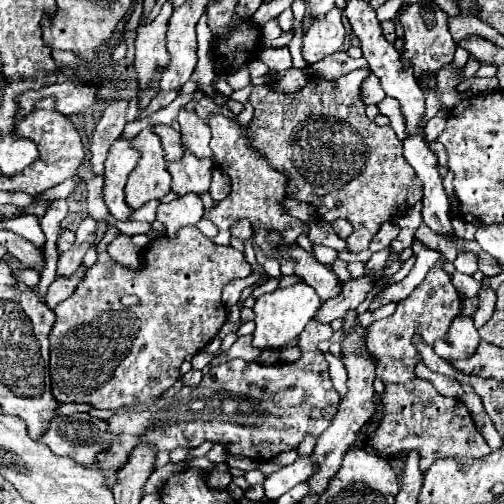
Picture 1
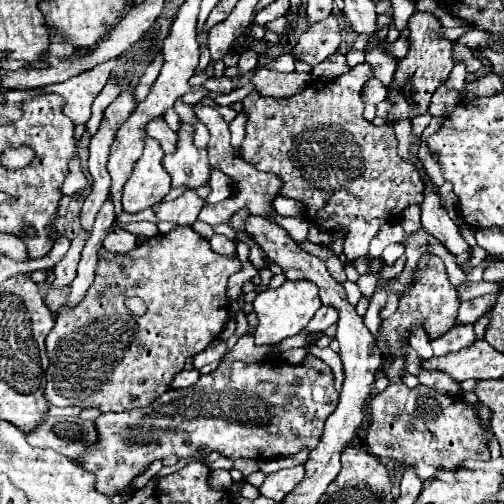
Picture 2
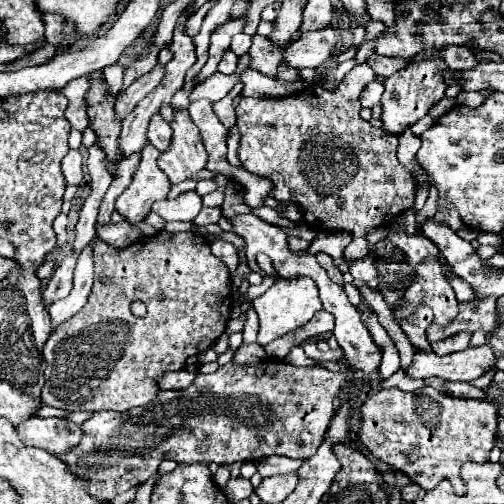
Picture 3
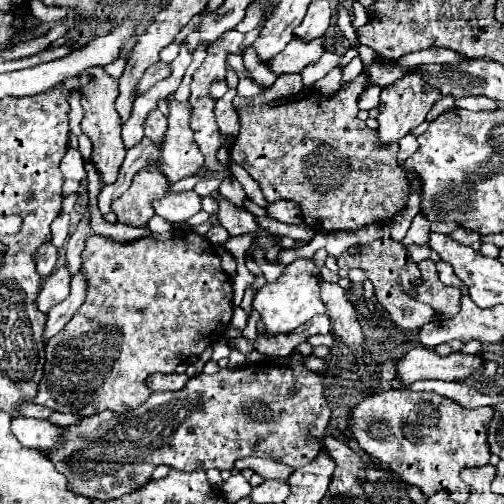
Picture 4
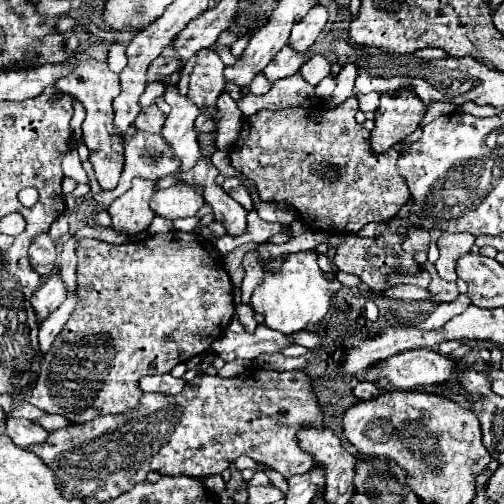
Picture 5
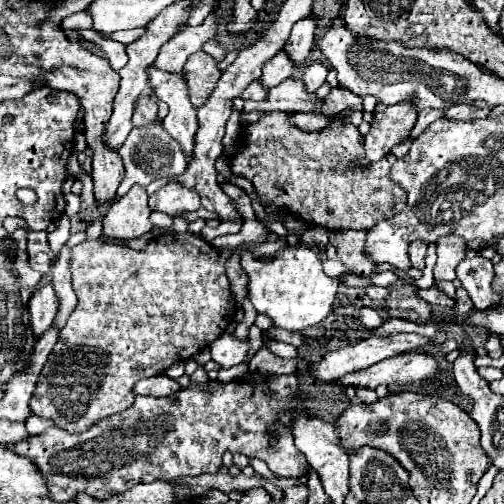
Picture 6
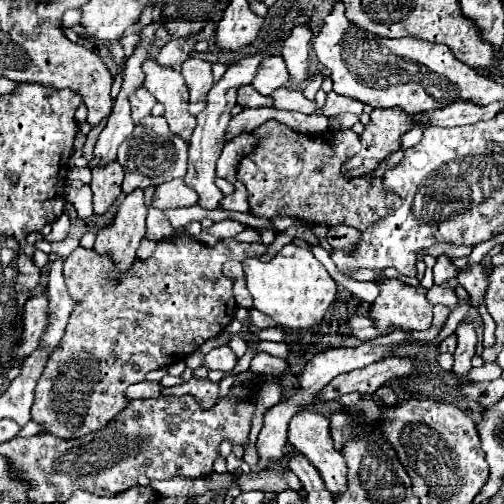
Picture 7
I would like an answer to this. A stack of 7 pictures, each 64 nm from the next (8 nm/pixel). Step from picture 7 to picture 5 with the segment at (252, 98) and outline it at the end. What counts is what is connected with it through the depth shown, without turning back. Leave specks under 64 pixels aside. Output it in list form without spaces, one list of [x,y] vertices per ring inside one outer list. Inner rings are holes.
[[[260,74],[260,76],[256,76],[256,80],[252,80],[252,84],[248,86],[248,90],[250,90],[250,94],[254,94],[254,96],[264,96],[268,90],[270,90],[270,82],[266,80],[266,76],[264,74]]]

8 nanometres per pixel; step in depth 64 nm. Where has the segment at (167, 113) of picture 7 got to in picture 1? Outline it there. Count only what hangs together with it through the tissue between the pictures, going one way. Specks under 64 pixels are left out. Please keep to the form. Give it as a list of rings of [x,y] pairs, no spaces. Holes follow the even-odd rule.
[[[184,150],[184,156],[176,162],[166,162],[166,168],[172,174],[172,190],[176,194],[208,192],[212,178],[210,158],[196,158],[190,150]]]

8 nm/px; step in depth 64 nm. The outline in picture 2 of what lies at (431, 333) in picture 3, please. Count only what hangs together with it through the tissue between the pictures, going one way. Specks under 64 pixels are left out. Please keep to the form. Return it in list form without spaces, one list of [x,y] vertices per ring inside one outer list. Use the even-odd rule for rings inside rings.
[[[486,294],[486,296],[474,298],[474,300],[462,302],[460,304],[460,310],[458,310],[456,326],[464,326],[464,324],[472,324],[474,326],[486,312],[492,310],[494,302],[496,302],[496,296],[494,294]]]

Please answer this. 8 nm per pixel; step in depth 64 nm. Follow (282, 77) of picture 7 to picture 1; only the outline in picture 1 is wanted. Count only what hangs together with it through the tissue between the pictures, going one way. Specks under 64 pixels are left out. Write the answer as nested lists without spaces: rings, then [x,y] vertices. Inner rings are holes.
[[[332,8],[324,18],[314,20],[308,32],[302,38],[302,56],[308,64],[316,64],[322,58],[338,52],[344,44],[344,26],[342,26],[342,10]]]

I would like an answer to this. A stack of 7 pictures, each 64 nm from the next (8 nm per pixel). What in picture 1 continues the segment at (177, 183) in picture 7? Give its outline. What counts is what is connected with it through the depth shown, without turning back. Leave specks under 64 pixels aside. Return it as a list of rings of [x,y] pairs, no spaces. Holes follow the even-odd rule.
[[[198,194],[178,196],[170,204],[160,204],[156,210],[156,220],[166,224],[166,234],[174,236],[180,228],[196,224],[204,214],[204,206]]]

